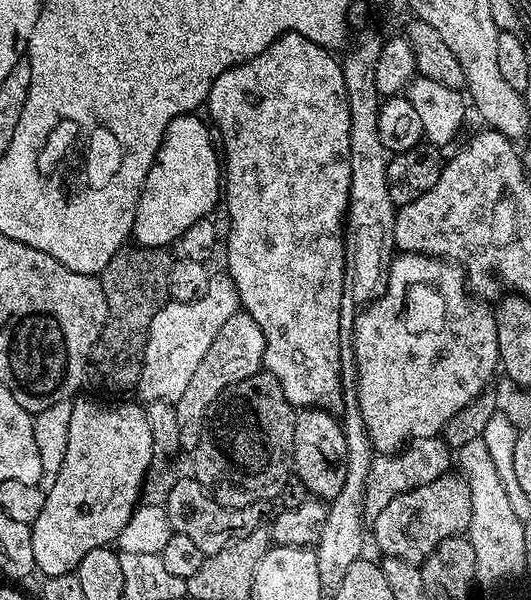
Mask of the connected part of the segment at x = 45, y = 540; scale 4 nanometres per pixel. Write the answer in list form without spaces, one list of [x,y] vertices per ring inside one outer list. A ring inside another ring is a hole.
[[[77,397],[72,402],[72,415],[70,416],[70,436],[66,447],[66,460],[62,460],[62,468],[51,479],[52,487],[47,487],[44,503],[42,504],[42,512],[38,512],[38,516],[30,523],[32,528],[32,547],[34,548],[34,560],[36,561],[36,570],[43,575],[44,578],[50,576],[62,576],[63,574],[73,573],[76,565],[82,560],[82,556],[86,556],[86,552],[90,552],[99,546],[107,546],[115,543],[120,537],[122,528],[126,528],[126,524],[130,520],[130,516],[136,511],[138,503],[141,501],[140,489],[144,486],[144,477],[148,474],[148,469],[152,466],[152,458],[154,459],[154,451],[152,449],[152,437],[150,436],[150,424],[146,420],[146,409],[139,401],[124,402],[128,400],[108,400],[112,402],[95,402],[92,398]]]

